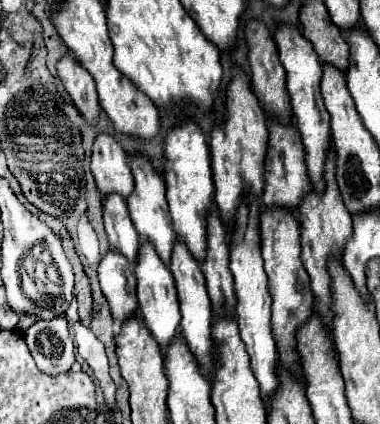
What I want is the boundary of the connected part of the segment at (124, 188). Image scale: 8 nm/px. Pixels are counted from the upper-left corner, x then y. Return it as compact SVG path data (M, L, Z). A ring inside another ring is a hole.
M99 134L95 138L93 156L91 156L91 172L97 182L97 190L103 198L107 194L119 194L127 198L135 188L127 154L113 136Z

